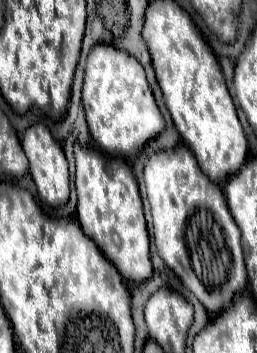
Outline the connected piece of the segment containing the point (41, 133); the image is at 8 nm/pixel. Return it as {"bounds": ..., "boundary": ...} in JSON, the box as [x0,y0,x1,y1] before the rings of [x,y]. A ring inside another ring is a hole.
{"bounds":[21,122,69,208],"boundary":[[[37,122],[37,124],[33,124],[25,130],[25,134],[21,138],[21,144],[23,144],[25,156],[31,164],[29,172],[31,172],[31,178],[35,182],[35,186],[37,186],[41,202],[51,206],[51,208],[65,206],[67,200],[69,200],[69,170],[67,170],[67,160],[65,160],[61,144],[55,142],[49,128],[41,122]]]}

